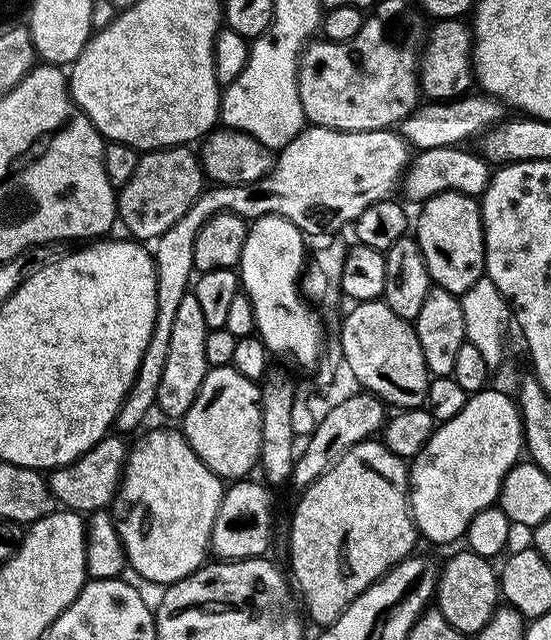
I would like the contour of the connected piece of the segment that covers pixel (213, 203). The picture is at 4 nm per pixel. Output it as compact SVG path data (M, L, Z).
M304 127L284 148L278 149L273 167L255 184L221 184L208 187L193 206L165 230L153 244L155 277L157 278L157 318L153 322L153 334L145 354L141 354L139 373L127 392L114 427L128 434L134 428L144 427L143 419L156 411L157 386L161 386L161 374L169 355L169 338L173 338L173 317L181 298L189 294L193 280L193 242L209 218L222 212L232 212L250 222L260 216L280 216L297 226L308 237L342 224L354 225L355 220L369 206L396 195L408 164L413 159L413 149L398 131L382 128L368 132L342 132L332 128Z

